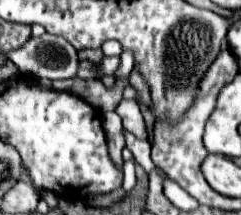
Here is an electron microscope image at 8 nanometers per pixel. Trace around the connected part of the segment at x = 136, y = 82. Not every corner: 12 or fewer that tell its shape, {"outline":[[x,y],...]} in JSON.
{"outline":[[131,76],[131,86],[139,92],[141,100],[149,106],[149,84],[141,76]]}

